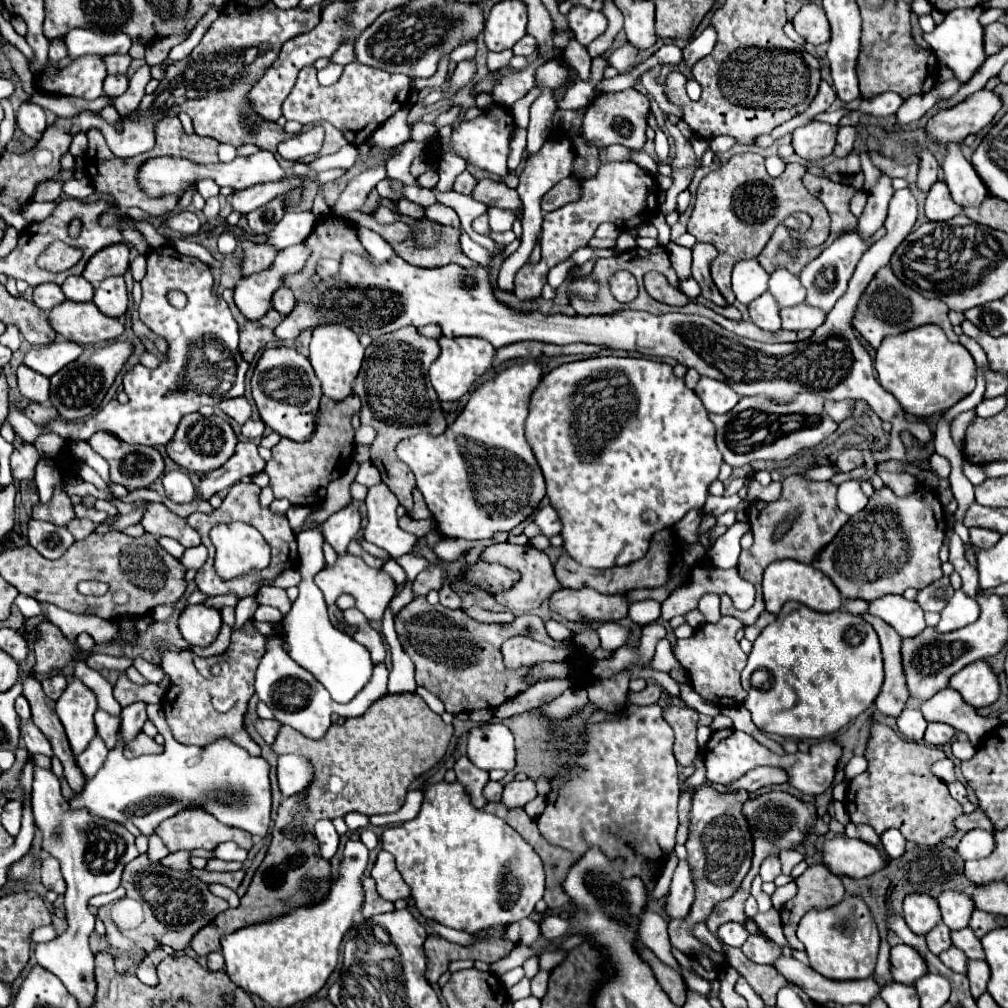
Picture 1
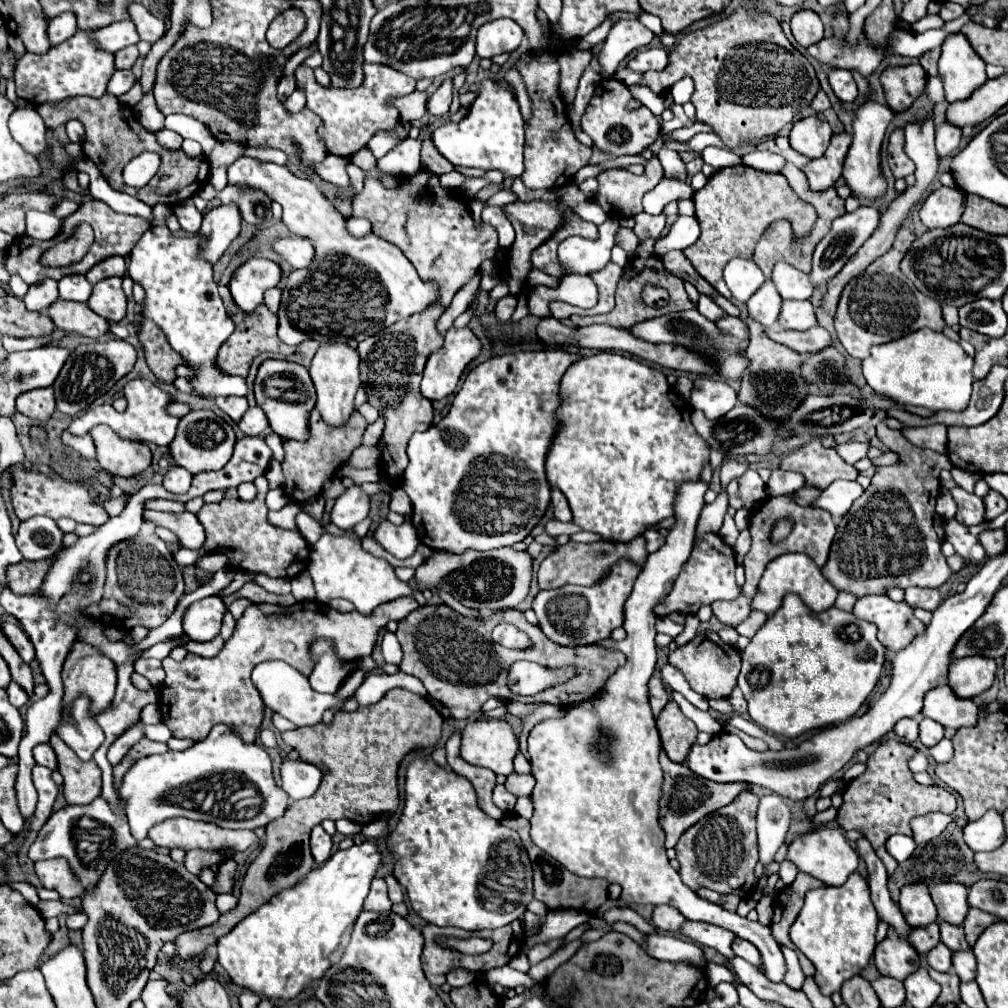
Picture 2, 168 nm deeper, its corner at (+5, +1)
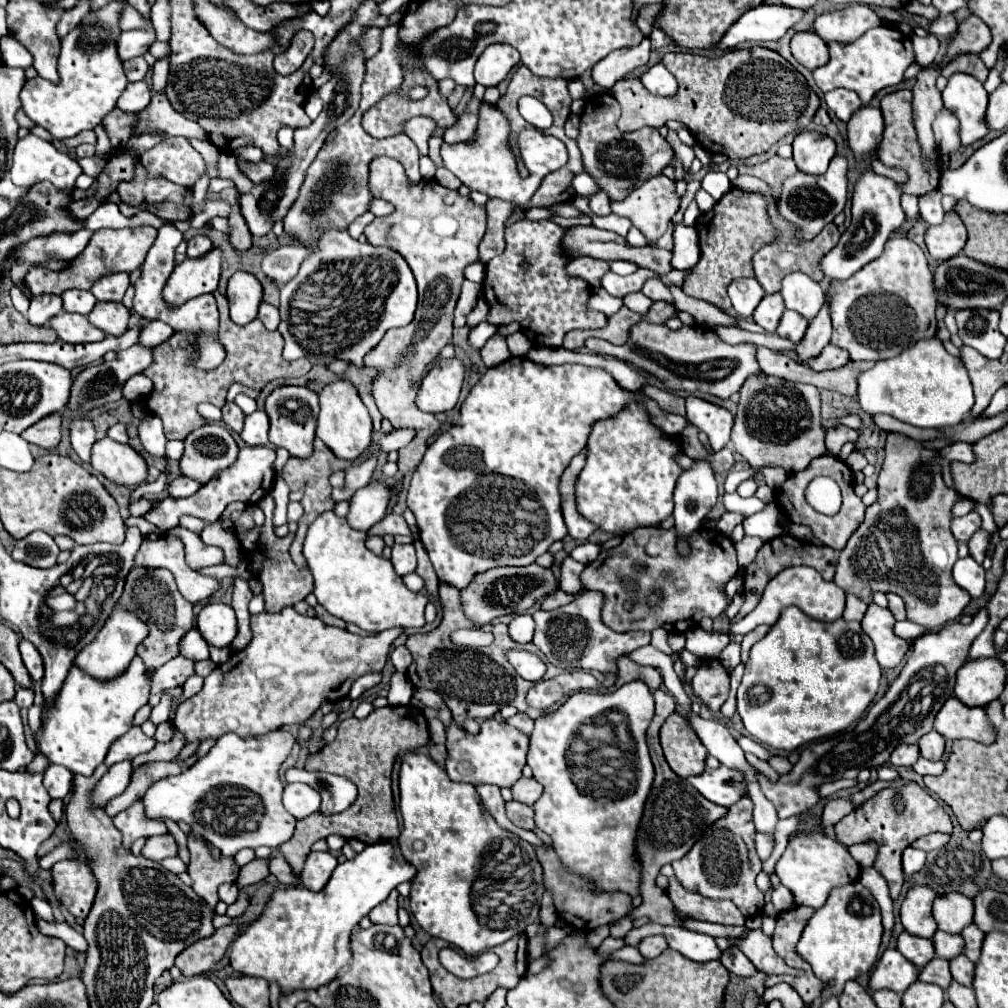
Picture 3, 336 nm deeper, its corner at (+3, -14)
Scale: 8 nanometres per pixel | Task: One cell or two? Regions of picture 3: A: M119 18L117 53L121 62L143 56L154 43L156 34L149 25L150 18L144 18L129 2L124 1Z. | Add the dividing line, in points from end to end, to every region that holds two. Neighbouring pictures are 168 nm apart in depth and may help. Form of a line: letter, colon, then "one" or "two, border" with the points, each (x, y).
A: two, border (150, 26), (135, 29), (120, 32)

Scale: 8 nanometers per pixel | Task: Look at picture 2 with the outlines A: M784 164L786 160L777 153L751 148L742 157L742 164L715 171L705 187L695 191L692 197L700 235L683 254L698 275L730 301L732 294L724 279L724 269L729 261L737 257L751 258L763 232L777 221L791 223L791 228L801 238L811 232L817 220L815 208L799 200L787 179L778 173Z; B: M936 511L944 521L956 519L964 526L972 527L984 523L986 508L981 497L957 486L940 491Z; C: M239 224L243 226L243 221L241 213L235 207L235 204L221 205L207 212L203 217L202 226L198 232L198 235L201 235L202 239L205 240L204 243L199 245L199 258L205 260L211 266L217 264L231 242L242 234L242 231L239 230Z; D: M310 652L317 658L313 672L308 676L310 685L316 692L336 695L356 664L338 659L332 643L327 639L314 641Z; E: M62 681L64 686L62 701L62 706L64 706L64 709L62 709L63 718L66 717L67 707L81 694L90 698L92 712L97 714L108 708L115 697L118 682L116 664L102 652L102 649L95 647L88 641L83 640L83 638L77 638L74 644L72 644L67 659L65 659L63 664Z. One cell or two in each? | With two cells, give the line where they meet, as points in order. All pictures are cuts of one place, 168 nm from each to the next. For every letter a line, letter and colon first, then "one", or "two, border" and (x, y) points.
A: two, border (742, 164), (762, 171), (777, 173)
B: two, border (950, 490), (950, 494), (956, 503), (955, 518)
C: one
D: one
E: one

